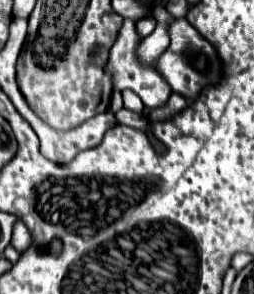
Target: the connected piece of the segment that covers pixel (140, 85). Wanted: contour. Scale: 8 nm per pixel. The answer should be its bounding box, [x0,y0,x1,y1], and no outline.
[107,19,171,108]

